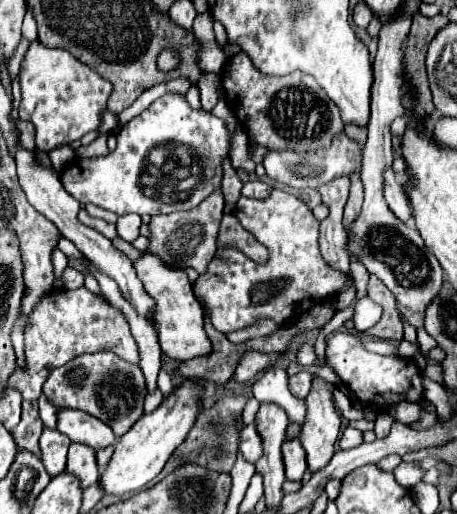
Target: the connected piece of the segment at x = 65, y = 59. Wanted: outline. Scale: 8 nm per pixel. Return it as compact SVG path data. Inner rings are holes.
M38 41L30 43L30 49L22 61L20 85L20 119L34 123L36 149L40 151L50 151L96 131L100 125L100 113L106 109L106 97L110 95L110 83L98 77L94 69L80 63L66 49L48 49Z

